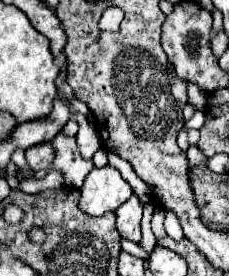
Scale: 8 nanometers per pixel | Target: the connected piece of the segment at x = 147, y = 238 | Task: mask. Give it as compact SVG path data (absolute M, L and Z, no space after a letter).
M148 201L148 203L144 205L144 215L142 215L142 241L140 241L140 245L142 245L148 253L150 253L150 251L154 249L154 245L156 245L156 237L154 237L154 233L152 233L152 229L150 229L152 213L154 213L154 207L152 207L152 201Z

